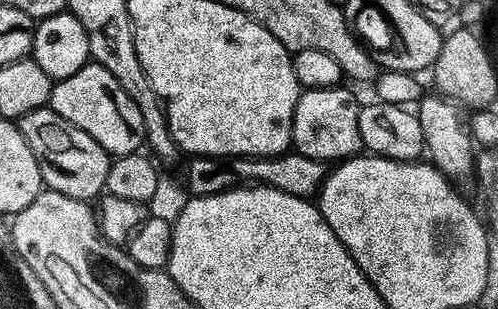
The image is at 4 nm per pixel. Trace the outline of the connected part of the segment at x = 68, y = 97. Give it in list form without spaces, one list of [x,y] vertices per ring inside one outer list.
[[[88,65],[80,69],[76,77],[55,82],[49,110],[76,125],[76,129],[88,133],[88,137],[92,137],[92,141],[100,144],[112,157],[136,155],[147,146],[144,117],[136,101],[128,97],[120,81],[116,81],[116,77],[103,67]]]

